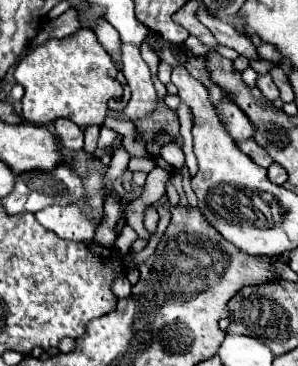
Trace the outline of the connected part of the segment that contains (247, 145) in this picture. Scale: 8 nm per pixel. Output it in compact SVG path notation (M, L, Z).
M247 138L247 140L241 140L239 144L239 150L241 152L245 152L255 164L259 164L259 166L263 166L263 168L269 168L271 164L273 164L273 160L271 160L271 156L253 140L253 138Z

